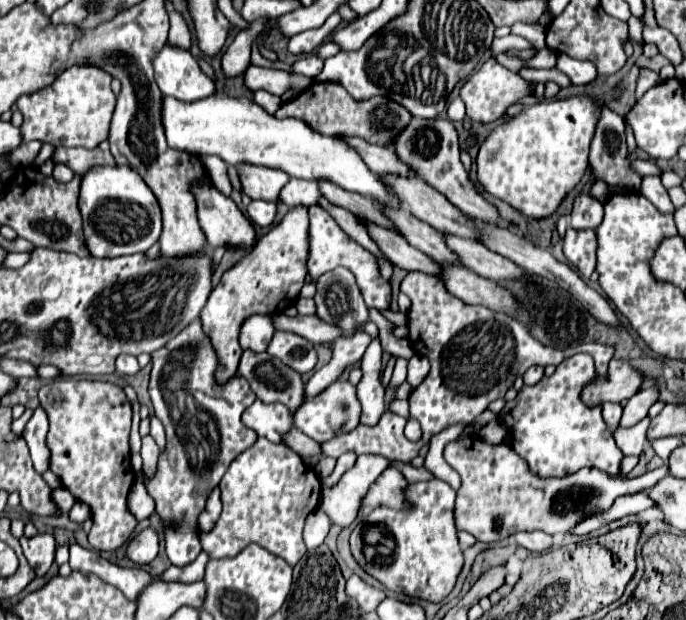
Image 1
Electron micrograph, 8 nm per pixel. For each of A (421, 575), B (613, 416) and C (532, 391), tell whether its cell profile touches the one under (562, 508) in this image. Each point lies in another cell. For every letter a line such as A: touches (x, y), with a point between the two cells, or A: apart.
A: touches (453, 512)
B: apart
C: touches (557, 477)

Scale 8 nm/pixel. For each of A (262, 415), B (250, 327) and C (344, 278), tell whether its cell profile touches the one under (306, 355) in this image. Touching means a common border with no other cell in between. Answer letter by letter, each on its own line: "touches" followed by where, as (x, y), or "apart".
A: apart
B: touches (269, 341)
C: apart

